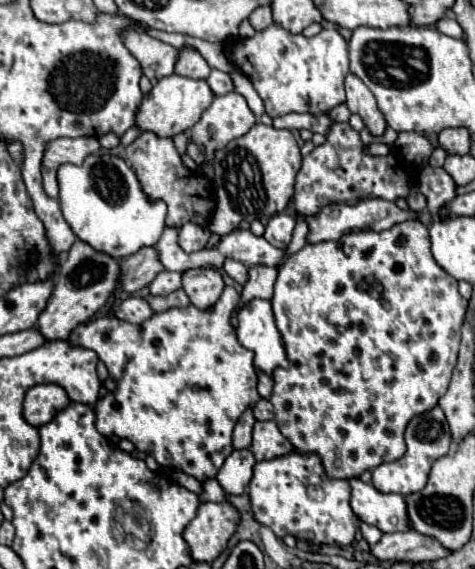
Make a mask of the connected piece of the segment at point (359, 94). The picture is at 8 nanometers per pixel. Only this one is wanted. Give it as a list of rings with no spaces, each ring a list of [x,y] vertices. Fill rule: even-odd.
[[[354,73],[346,75],[344,89],[346,89],[346,105],[350,113],[358,113],[374,135],[382,135],[386,129],[386,121],[376,105],[372,91]]]

